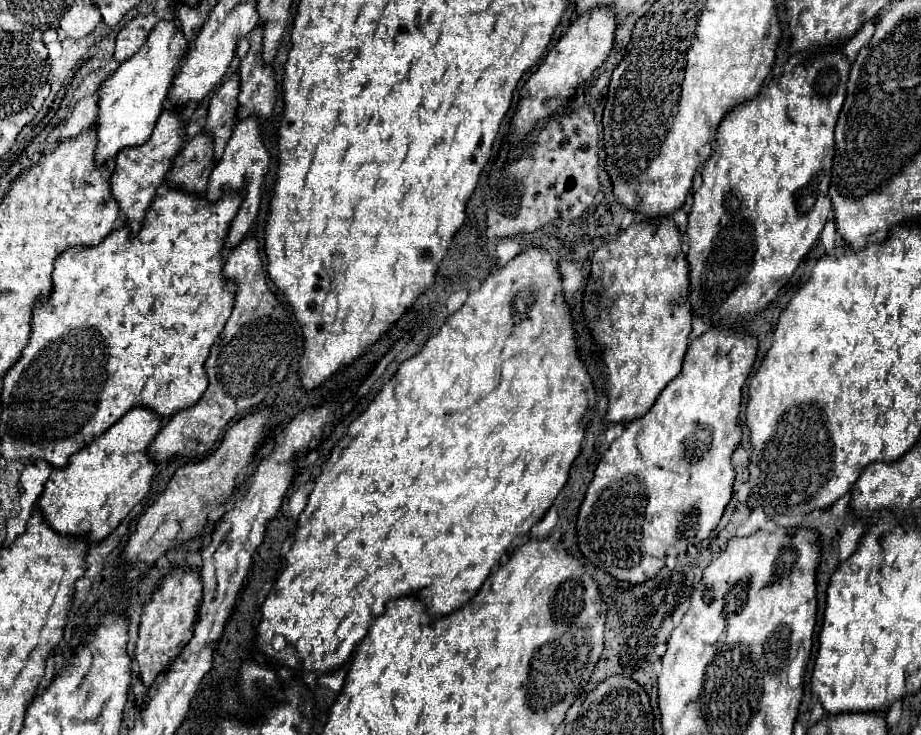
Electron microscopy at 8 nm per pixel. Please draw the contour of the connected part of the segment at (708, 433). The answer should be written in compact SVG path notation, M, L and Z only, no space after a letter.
M719 327L709 329L699 339L691 341L681 373L661 391L649 413L641 419L629 421L621 437L611 443L595 469L595 477L577 517L579 551L597 569L619 581L643 585L659 575L665 567L665 557L685 553L687 545L701 543L717 527L723 509L731 499L731 485L735 479L731 455L741 439L741 389L755 355L755 337Z

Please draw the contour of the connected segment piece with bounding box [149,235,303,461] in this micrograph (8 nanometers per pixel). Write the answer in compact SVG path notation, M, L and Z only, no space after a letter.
M255 235L245 237L227 255L223 275L237 283L237 297L233 313L205 363L209 387L195 405L175 413L157 433L155 441L149 445L149 453L155 461L171 455L189 455L189 451L193 457L207 453L215 445L221 429L233 417L257 407L269 389L279 379L285 379L291 363L297 361L303 343L301 325L295 321L295 311L279 301L279 297L269 289L263 269L265 267Z

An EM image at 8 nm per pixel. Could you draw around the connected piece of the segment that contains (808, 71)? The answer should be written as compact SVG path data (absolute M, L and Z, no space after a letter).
M841 49L819 55L813 61L797 65L791 73L767 81L755 99L737 105L725 115L717 131L715 153L701 171L703 183L693 193L693 207L685 229L689 239L687 263L693 315L711 317L713 323L727 317L755 317L759 309L765 309L777 297L819 239L831 211L827 185L831 157L835 155L833 127L845 101L849 67Z

